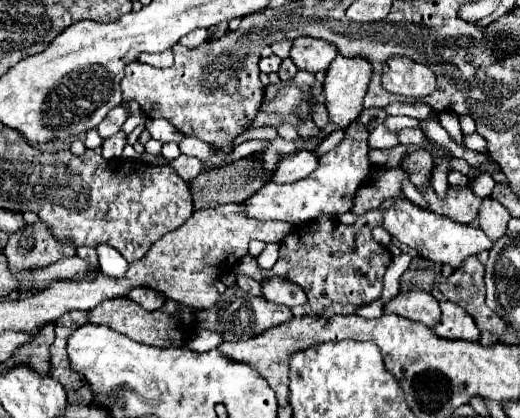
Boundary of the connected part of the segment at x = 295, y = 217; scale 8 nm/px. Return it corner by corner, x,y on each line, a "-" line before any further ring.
354,121
346,129
344,143
336,151
322,157
320,167
314,173
296,183
276,185
268,181
264,187
260,187
258,193
246,199
242,207
246,207
246,215
252,219
260,221
276,219
292,225
302,225
304,221
312,221
318,213
330,213
330,217
338,217
350,209
352,197
360,187
360,183
366,181
370,167
372,165
368,163
368,129

